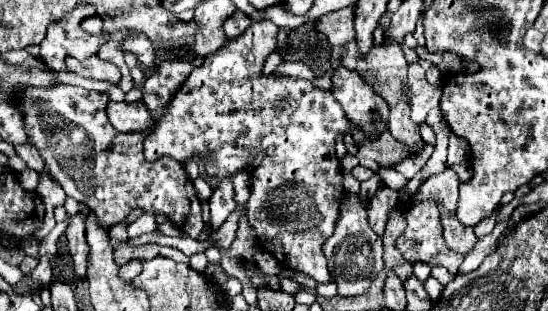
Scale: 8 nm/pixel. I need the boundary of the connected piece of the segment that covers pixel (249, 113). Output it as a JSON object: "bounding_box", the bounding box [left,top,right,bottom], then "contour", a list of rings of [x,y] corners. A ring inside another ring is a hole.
{"bounding_box":[145,20,349,282],"contour":[[[271,20],[253,22],[247,34],[239,40],[231,40],[223,50],[209,54],[203,66],[195,68],[183,82],[179,92],[171,98],[165,114],[157,120],[155,130],[147,136],[145,158],[153,162],[159,156],[171,156],[175,160],[189,160],[199,154],[205,156],[215,152],[215,162],[207,164],[207,174],[215,186],[223,178],[235,176],[245,170],[251,178],[251,198],[247,202],[249,224],[257,232],[261,248],[271,252],[285,268],[303,272],[317,282],[333,282],[323,254],[323,244],[335,230],[339,218],[341,200],[345,198],[345,188],[341,186],[341,168],[337,168],[335,156],[335,136],[339,132],[349,132],[347,118],[337,104],[327,106],[321,112],[321,102],[337,102],[329,90],[317,88],[313,82],[295,80],[287,76],[267,76],[261,72],[267,56],[277,50],[279,28]],[[297,178],[297,188],[281,188]]]}

